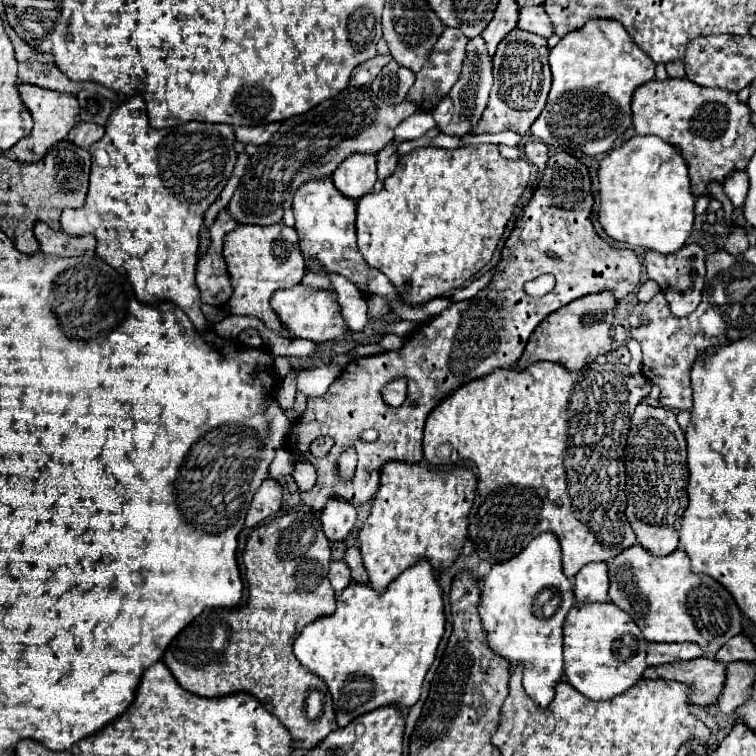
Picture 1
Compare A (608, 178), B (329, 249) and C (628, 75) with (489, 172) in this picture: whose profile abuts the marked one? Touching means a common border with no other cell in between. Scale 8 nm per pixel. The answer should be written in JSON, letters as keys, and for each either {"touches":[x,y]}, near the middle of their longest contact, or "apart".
{"A":"apart","B":{"touches":[364,259]},"C":"apart"}

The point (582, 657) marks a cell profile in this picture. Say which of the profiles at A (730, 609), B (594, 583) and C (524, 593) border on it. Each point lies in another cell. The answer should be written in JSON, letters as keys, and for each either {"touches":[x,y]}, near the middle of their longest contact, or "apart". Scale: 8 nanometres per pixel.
{"A":{"touches":[631,617]},"B":{"touches":[592,602]},"C":{"touches":[562,641]}}

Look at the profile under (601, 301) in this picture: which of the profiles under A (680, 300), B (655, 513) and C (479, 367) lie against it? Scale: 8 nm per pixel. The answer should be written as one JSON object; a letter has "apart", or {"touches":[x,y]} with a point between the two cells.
{"A":"apart","B":{"touches":[557,363]},"C":{"touches":[556,310]}}

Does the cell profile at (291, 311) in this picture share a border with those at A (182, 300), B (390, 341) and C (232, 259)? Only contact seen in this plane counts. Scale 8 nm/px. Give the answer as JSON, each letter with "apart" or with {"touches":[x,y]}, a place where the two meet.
{"A":"apart","B":"apart","C":{"touches":[272,307]}}

